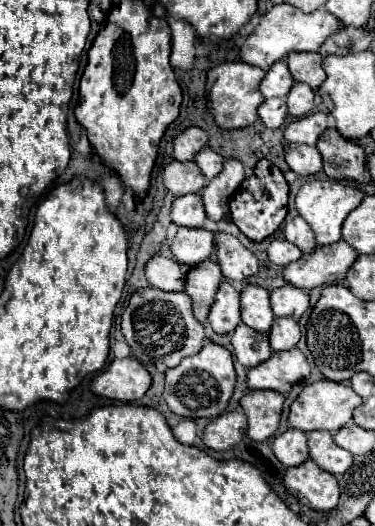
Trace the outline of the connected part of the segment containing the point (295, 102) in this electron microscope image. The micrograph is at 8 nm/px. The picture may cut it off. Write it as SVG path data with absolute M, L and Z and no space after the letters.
M294 83L288 93L288 113L292 117L304 117L314 107L314 91L308 85Z

